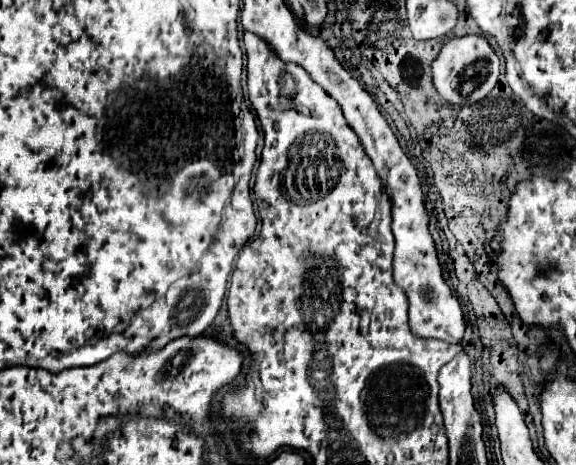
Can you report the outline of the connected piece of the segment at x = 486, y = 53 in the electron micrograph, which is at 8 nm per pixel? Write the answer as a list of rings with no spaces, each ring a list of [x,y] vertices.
[[[463,36],[449,40],[433,62],[433,84],[437,92],[455,106],[471,106],[483,100],[499,80],[499,58],[483,36]]]

